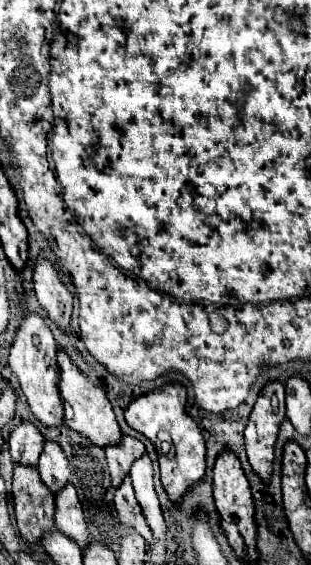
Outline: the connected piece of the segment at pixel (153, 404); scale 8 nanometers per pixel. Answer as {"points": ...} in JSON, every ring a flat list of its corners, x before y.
{"points":[[167,383,163,391,149,391,139,395,135,401,129,403,125,409,125,419,131,429,143,433,149,439,155,439,155,435,163,429,171,435,175,445,173,457,159,457,161,465,161,483,165,491,169,493,171,501,183,499,185,491,201,481,205,477,205,439,201,435,201,429,193,421,193,417,187,413,187,389,181,383]]}

